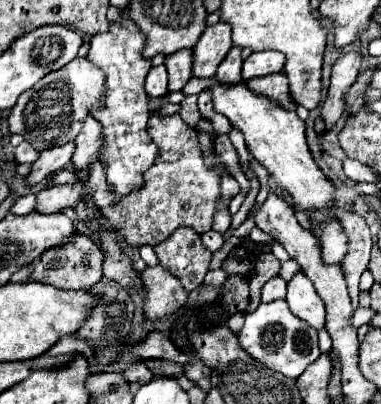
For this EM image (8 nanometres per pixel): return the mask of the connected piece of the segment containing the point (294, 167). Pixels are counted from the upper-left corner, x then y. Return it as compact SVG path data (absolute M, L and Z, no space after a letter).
M194 76L188 80L188 84L184 86L182 92L186 96L190 96L190 94L200 94L202 90L212 92L214 110L224 114L232 122L232 126L244 134L248 152L270 172L270 176L278 182L280 188L290 192L296 208L300 208L308 218L314 210L330 212L330 208L334 206L332 196L334 196L336 188L312 160L312 154L306 144L306 134L304 134L306 126L298 118L296 112L284 110L274 100L270 100L270 98L266 100L266 96L254 94L244 82L232 84L228 88L228 86L220 84L216 78L204 80L204 78Z

